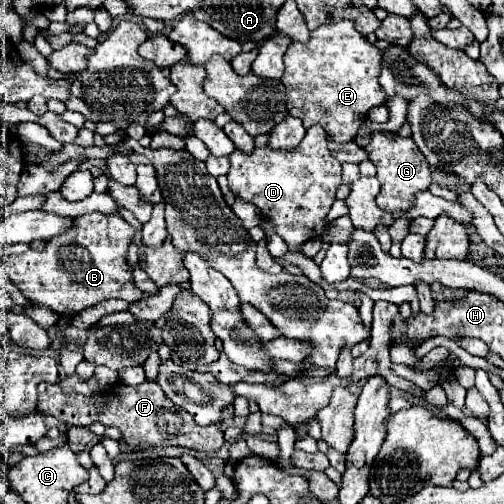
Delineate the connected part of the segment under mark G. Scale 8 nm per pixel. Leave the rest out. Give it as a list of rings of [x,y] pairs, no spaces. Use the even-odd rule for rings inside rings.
[[[376,131],[370,135],[370,143],[366,145],[366,153],[378,169],[376,177],[380,181],[382,189],[376,197],[376,203],[382,211],[396,213],[400,209],[410,207],[414,195],[420,191],[426,191],[428,185],[432,183],[430,165],[410,137],[400,137],[396,133],[378,133]]]

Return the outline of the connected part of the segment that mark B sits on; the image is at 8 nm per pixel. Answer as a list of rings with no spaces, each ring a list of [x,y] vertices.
[[[86,213],[82,217],[76,217],[72,221],[70,229],[48,239],[48,243],[44,243],[42,251],[30,249],[22,255],[11,255],[2,263],[2,269],[6,271],[10,281],[22,291],[22,295],[32,305],[44,305],[64,317],[74,317],[82,309],[88,309],[88,307],[98,305],[100,301],[112,299],[112,297],[126,299],[126,301],[138,301],[142,297],[142,291],[138,287],[134,287],[132,267],[126,263],[126,249],[130,245],[132,235],[134,235],[134,227],[118,215]]]

